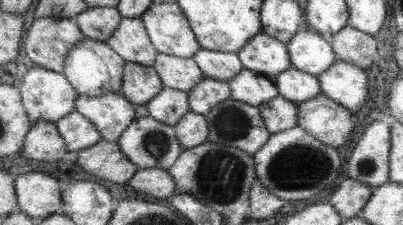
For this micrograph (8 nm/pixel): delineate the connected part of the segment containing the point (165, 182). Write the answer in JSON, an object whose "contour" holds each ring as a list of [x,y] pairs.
{"contour":[[[140,169],[129,184],[136,191],[159,199],[169,200],[177,194],[175,178],[167,169]]]}

